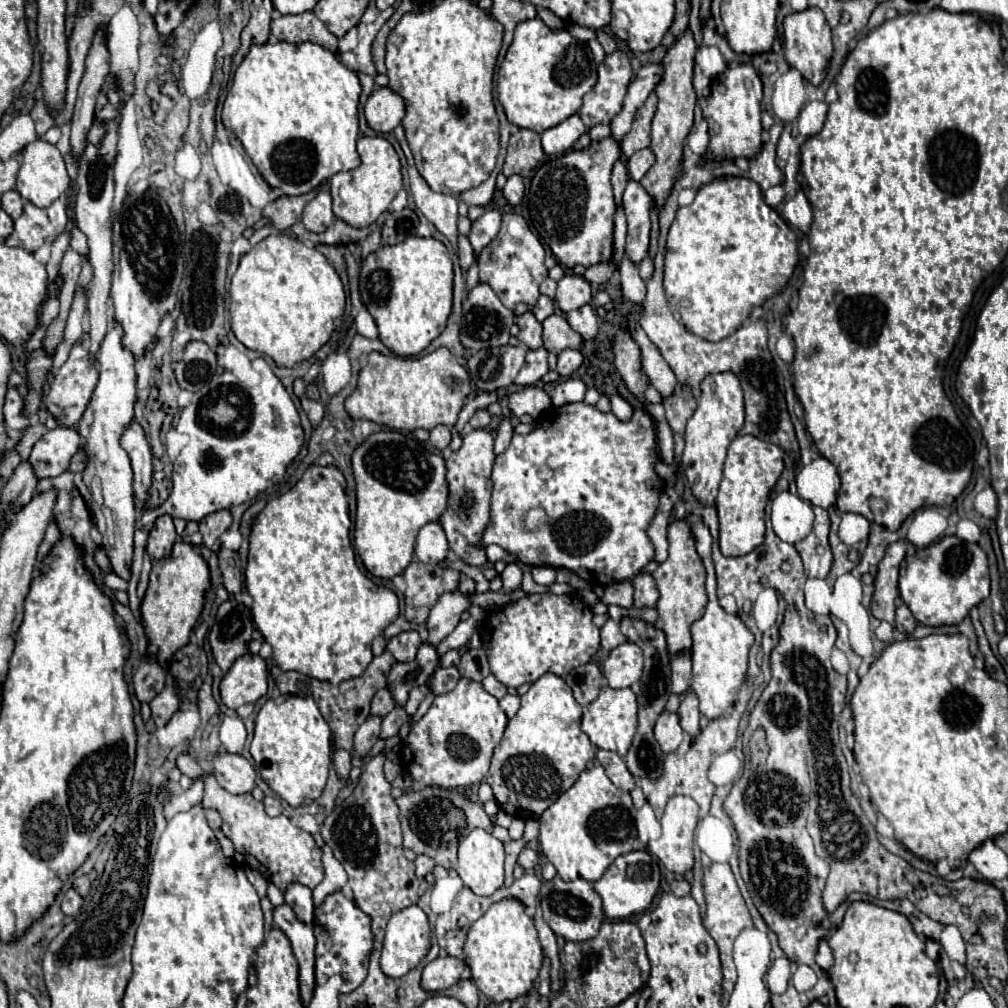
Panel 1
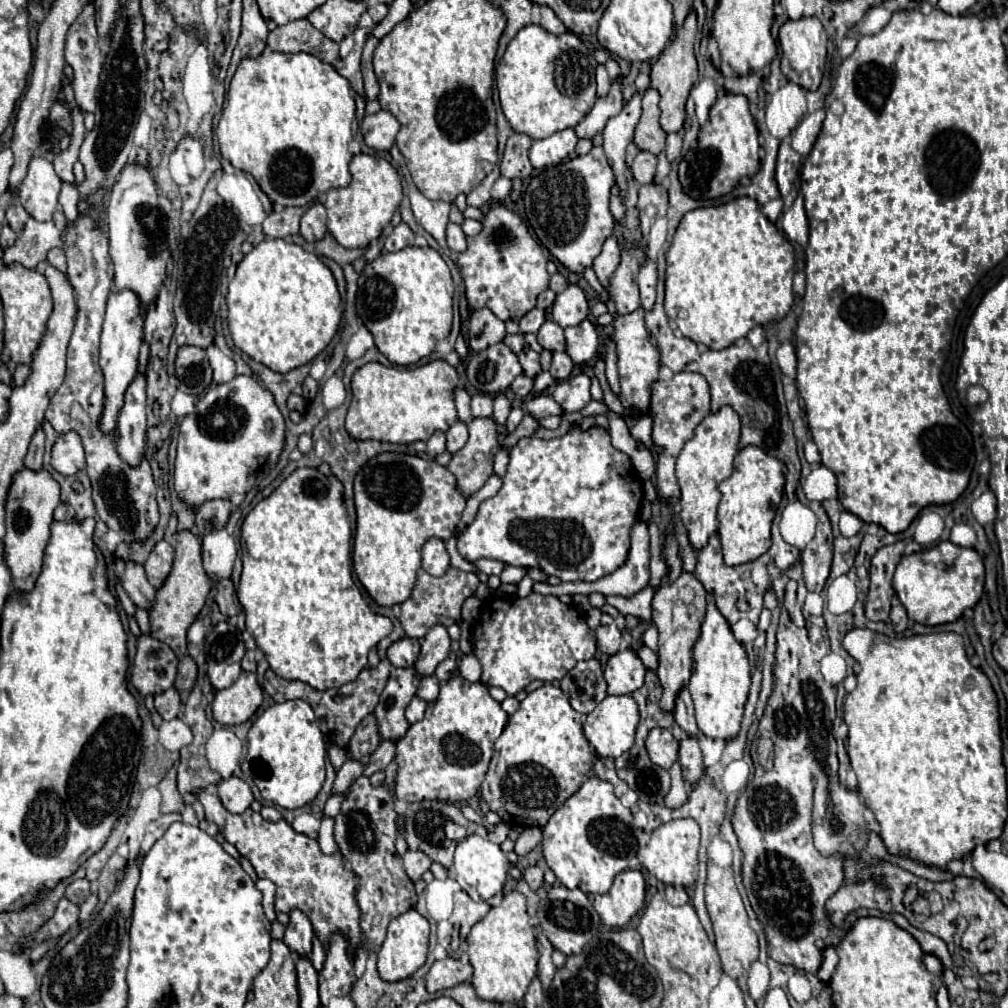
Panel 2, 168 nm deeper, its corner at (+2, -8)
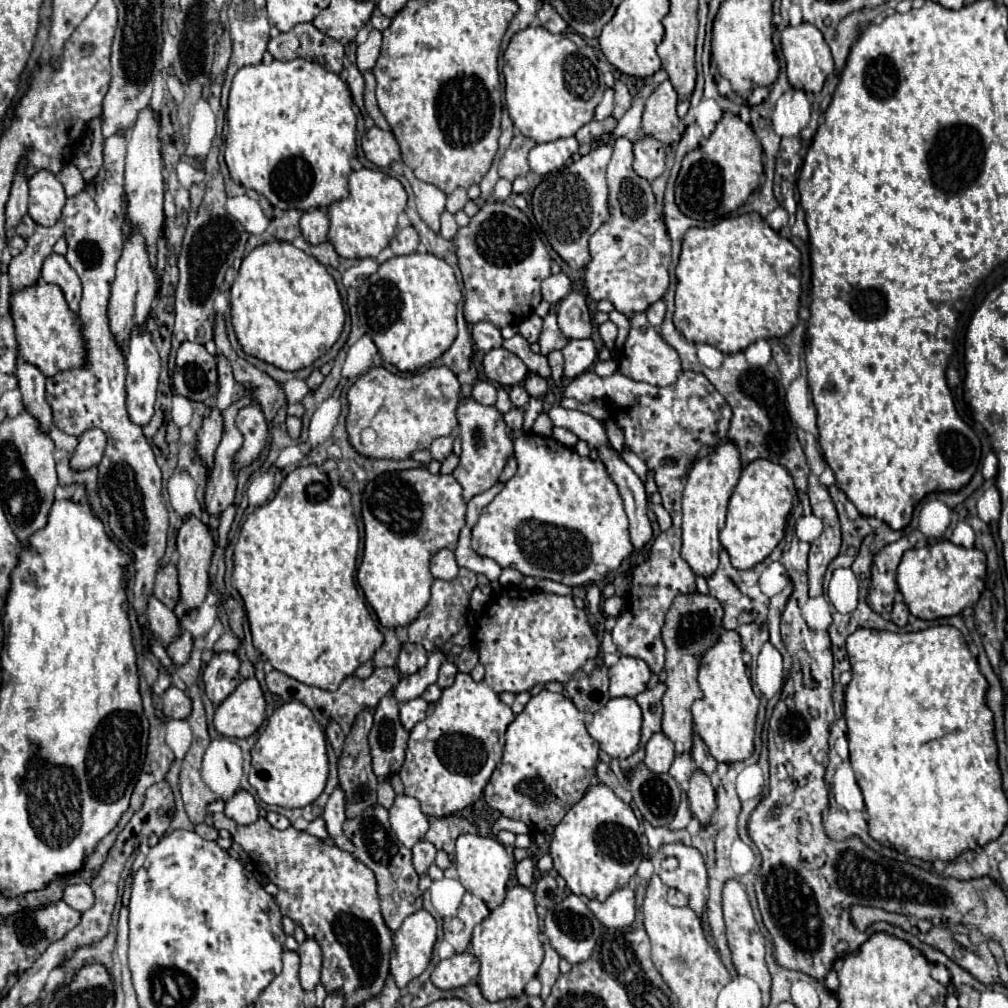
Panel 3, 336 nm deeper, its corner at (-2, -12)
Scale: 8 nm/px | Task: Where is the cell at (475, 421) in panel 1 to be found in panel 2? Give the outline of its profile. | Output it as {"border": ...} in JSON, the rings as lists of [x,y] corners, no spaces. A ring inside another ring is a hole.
{"border":[[[475,393],[471,399],[473,417],[493,417],[493,397],[487,393]]]}

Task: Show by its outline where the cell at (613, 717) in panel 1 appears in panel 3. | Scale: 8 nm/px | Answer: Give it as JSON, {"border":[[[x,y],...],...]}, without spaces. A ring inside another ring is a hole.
{"border":[[[617,697],[609,699],[605,707],[601,707],[597,713],[593,713],[593,719],[587,725],[589,735],[599,743],[601,751],[605,751],[609,757],[627,759],[639,749],[641,739],[641,709],[633,697]]]}

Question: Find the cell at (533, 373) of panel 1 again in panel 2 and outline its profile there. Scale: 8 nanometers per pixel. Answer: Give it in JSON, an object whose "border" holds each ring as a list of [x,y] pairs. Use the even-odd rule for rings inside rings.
{"border":[[[519,375],[519,377],[511,383],[511,391],[513,391],[517,397],[521,397],[521,399],[529,397],[531,389],[533,389],[533,379],[525,379],[525,375]]]}

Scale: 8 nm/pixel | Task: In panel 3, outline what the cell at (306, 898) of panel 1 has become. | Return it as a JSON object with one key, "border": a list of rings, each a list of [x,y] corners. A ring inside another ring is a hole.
{"border":[[[307,937],[305,943],[299,945],[297,953],[301,957],[301,969],[299,969],[301,985],[303,985],[305,991],[311,991],[319,983],[319,973],[321,973],[321,947],[319,947],[319,943],[313,937]]]}

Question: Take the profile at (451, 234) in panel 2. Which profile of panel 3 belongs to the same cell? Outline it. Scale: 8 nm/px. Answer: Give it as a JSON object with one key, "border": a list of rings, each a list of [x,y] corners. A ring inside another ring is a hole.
{"border":[[[445,211],[445,213],[441,215],[441,237],[447,239],[447,241],[453,241],[455,235],[457,235],[457,231],[459,231],[459,227],[457,227],[453,215]]]}

